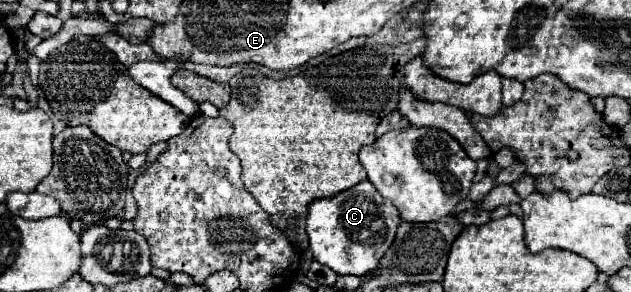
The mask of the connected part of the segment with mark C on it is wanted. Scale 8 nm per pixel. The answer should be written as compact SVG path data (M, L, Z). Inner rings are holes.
M364 180L332 198L312 202L308 206L306 230L310 250L320 264L332 268L336 274L362 276L378 266L380 258L390 248L400 222L396 206L382 198L378 190Z

